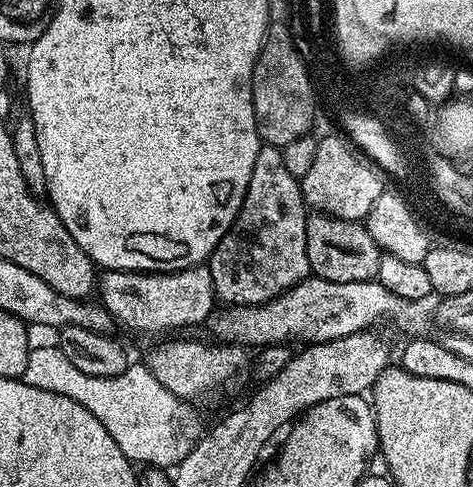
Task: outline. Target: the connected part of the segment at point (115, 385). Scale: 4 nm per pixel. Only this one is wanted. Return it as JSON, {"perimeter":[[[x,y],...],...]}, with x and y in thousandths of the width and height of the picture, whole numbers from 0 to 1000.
{"perimeter":[[[74,708],[53,741],[53,766],[44,776],[51,786],[70,791],[70,799],[95,799],[104,807],[146,815],[146,823],[163,823],[163,832],[188,840],[188,848],[197,848],[197,856],[205,856],[205,864],[222,873],[222,889],[230,889],[230,897],[247,906],[247,922],[256,922],[256,930],[264,930],[264,938],[275,943],[279,953],[368,963],[421,912],[425,883],[421,885],[421,852],[412,846],[419,842],[406,830],[389,828],[366,807],[357,807],[357,799],[349,799],[349,791],[340,791],[340,782],[332,782],[332,774],[315,766],[309,749],[271,749],[264,766],[247,774],[188,774],[188,766],[171,766],[171,758],[159,756],[137,735],[137,725],[129,725],[123,708]]]}

